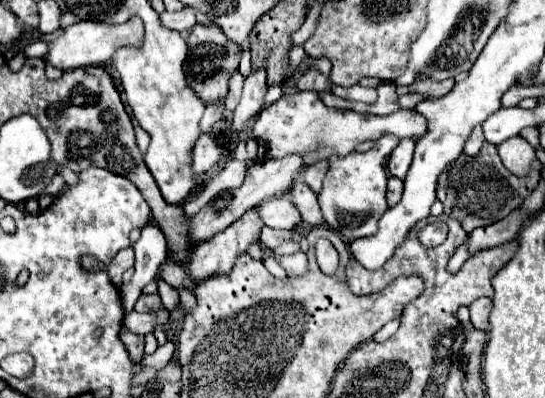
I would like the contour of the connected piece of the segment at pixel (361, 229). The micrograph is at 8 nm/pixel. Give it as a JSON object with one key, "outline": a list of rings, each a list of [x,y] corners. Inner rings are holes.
{"outline":[[[382,135],[372,151],[352,151],[346,157],[330,157],[330,169],[324,177],[324,187],[318,195],[318,203],[328,227],[338,231],[348,241],[358,237],[370,237],[378,231],[378,219],[388,209],[384,199],[388,173],[382,163],[398,143],[400,139],[396,135]]]}

